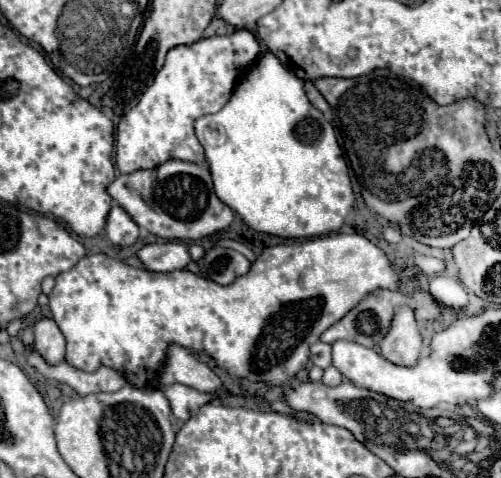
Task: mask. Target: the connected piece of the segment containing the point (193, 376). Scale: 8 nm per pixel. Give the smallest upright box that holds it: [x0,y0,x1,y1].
[160,345,224,393]

